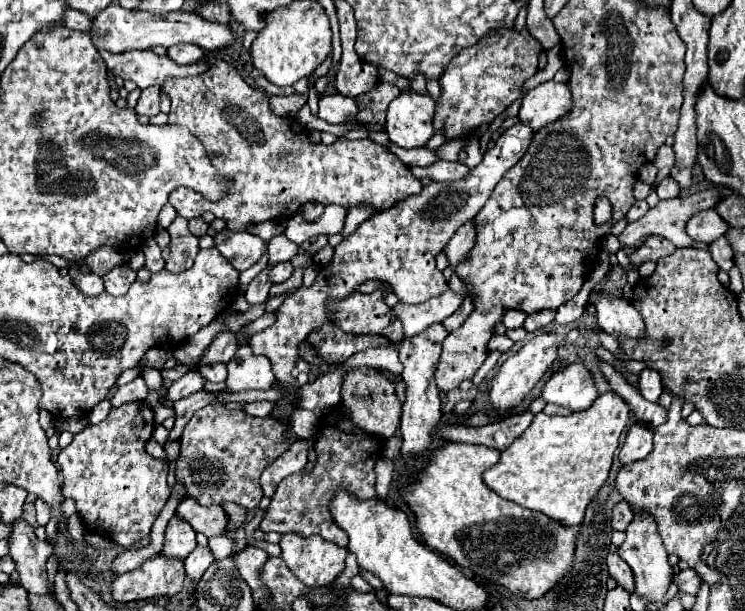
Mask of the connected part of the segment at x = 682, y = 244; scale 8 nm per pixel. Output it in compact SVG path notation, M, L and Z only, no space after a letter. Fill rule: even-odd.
M711 188L711 190L701 190L701 192L695 192L695 194L689 194L689 196L679 196L679 198L671 198L671 200L661 200L655 208L651 208L643 218L639 218L637 222L631 222L617 238L619 238L619 242L623 244L623 246L637 246L643 238L647 238L647 236L651 236L651 234L657 234L657 236L663 236L663 238L667 238L667 240L671 240L677 248L685 248L690 247L691 238L686 233L685 227L687 224L687 220L693 216L693 214L697 214L697 212L701 212L701 210L709 210L709 208L715 208L715 204L719 202L719 198L721 196L725 196L725 194L729 194L729 190L715 190L715 188Z

